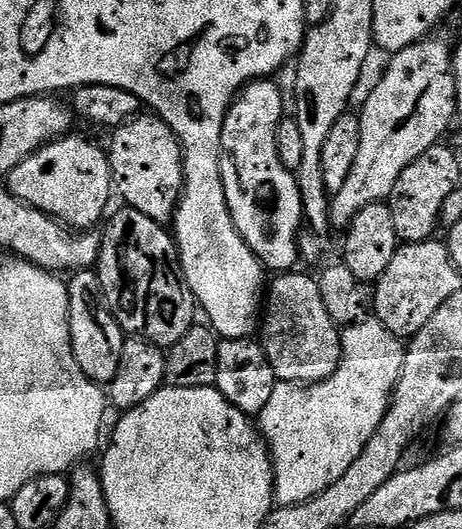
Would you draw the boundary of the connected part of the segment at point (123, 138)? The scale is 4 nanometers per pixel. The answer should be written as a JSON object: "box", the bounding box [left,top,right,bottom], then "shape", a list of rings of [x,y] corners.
{"box":[108,115,182,223],"shape":[[[139,115],[119,125],[113,130],[114,137],[108,144],[108,156],[110,158],[110,174],[114,180],[112,189],[115,194],[123,197],[129,208],[148,215],[153,221],[163,223],[173,218],[174,211],[178,207],[178,198],[182,196],[182,146],[178,143],[178,137],[157,115]]]}

